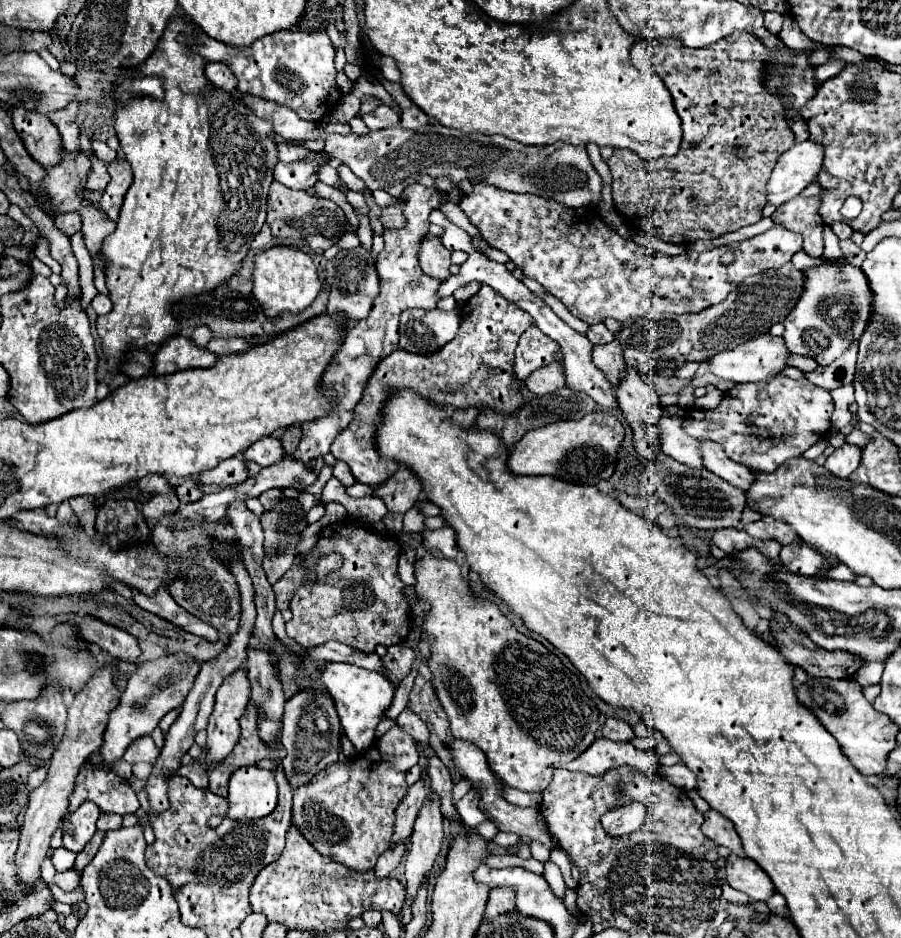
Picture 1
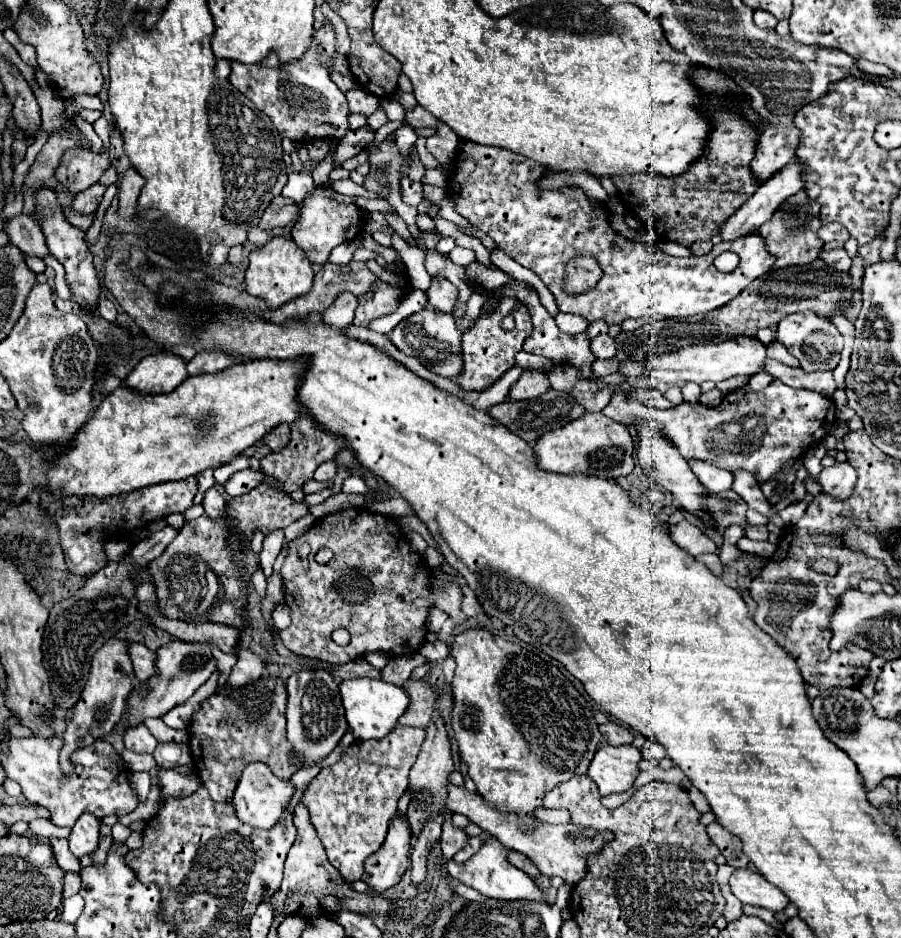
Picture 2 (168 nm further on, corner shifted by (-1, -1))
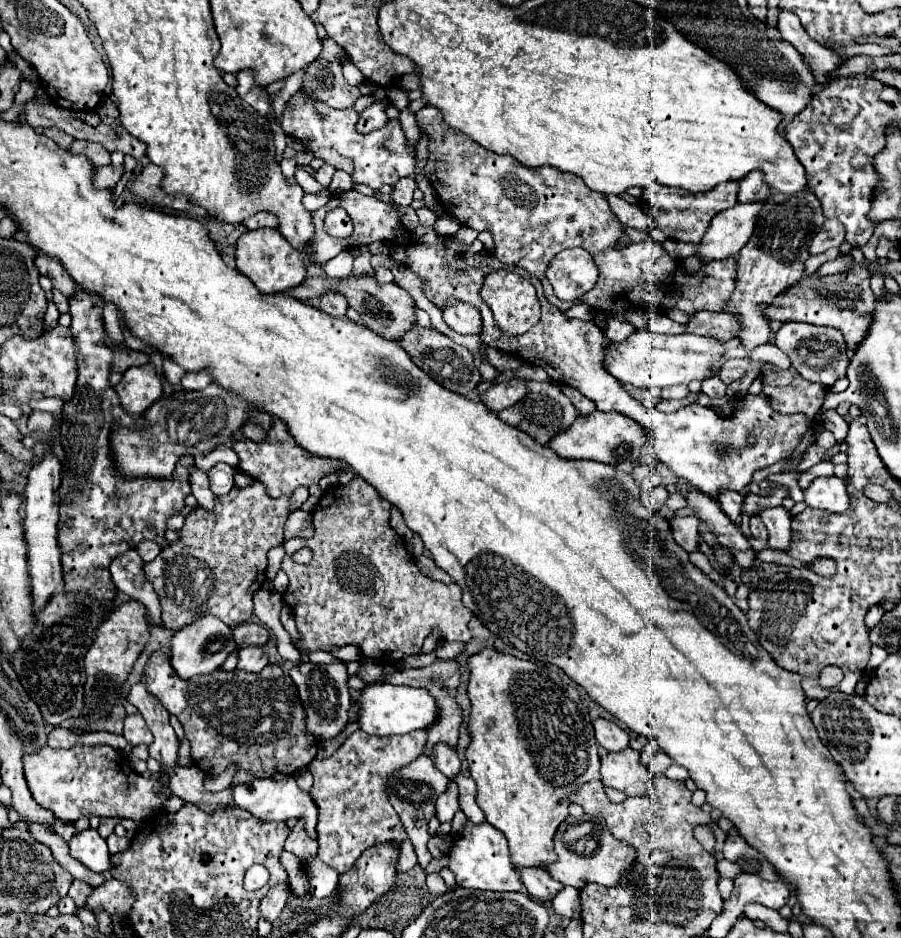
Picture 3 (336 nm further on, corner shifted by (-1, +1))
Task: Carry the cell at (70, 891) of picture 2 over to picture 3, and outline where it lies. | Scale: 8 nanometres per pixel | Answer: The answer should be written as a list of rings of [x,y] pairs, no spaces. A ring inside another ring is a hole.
[[[74,880],[72,886],[70,886],[68,896],[76,902],[76,906],[84,906],[84,898],[88,898],[90,892],[92,892],[92,886],[88,886],[88,884],[82,882],[82,880]]]

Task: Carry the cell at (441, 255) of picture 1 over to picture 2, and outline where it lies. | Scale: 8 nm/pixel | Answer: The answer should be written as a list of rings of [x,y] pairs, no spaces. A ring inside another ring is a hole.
[[[432,278],[432,286],[426,292],[428,294],[428,304],[432,306],[432,310],[436,312],[448,312],[452,314],[456,310],[456,302],[458,302],[458,288],[454,284],[450,284],[444,278]]]

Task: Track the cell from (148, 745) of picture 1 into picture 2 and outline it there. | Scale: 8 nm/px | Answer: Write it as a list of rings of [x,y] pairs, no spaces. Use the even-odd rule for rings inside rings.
[[[136,724],[130,726],[124,734],[124,744],[128,750],[132,752],[146,752],[152,754],[154,748],[158,746],[158,740],[148,732],[148,728],[144,724]]]

